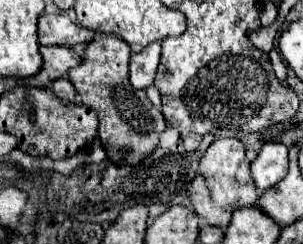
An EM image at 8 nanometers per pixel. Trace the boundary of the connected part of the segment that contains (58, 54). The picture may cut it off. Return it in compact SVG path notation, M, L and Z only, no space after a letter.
M42 46L40 54L44 58L42 70L22 80L24 86L36 86L36 88L50 88L50 84L58 78L64 78L72 68L76 68L82 62L82 56L76 54L72 48L60 48L60 46Z

